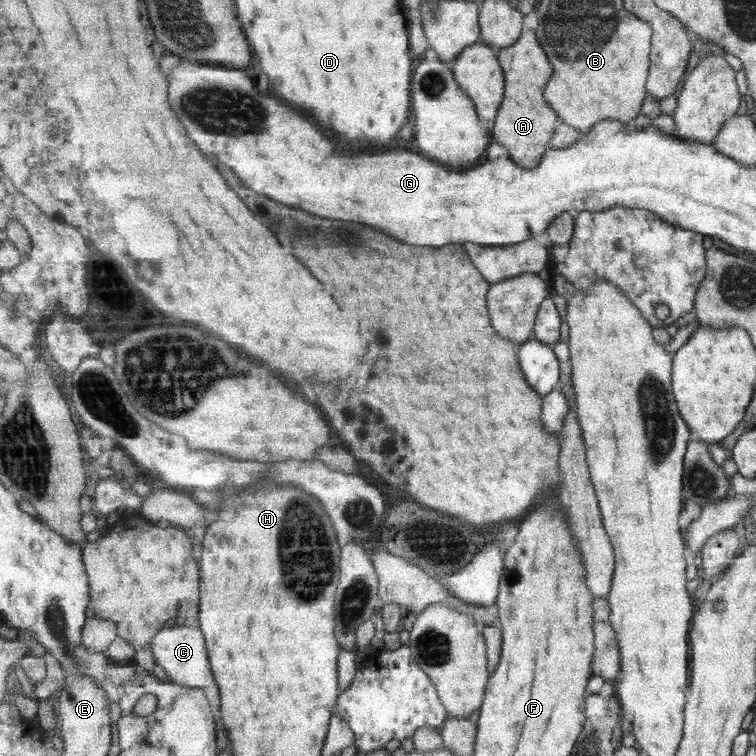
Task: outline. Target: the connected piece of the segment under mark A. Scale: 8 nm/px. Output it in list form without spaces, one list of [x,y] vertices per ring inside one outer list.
[[[522,29],[521,38],[513,45],[497,50],[506,78],[506,91],[495,123],[490,125],[494,140],[509,149],[510,157],[523,168],[534,169],[542,162],[548,151],[550,140],[558,129],[557,113],[544,95],[554,73],[548,53],[539,40],[535,30]]]

